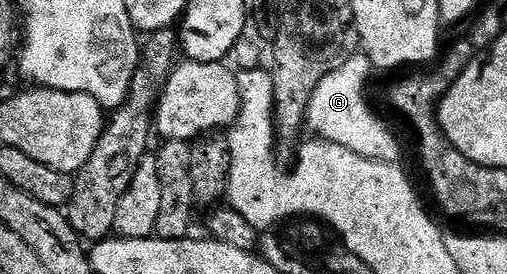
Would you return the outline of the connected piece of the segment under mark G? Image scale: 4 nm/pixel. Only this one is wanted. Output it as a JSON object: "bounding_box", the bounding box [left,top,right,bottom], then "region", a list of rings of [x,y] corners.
{"bounding_box":[307,52,400,163],"region":[[[357,52],[342,64],[342,68],[334,68],[318,88],[314,88],[314,96],[310,100],[307,125],[312,126],[312,134],[334,144],[342,144],[363,158],[375,158],[378,162],[399,163],[400,142],[392,135],[392,130],[372,111],[368,98],[364,93],[368,90],[368,77],[374,74],[374,67],[368,55]]]}

